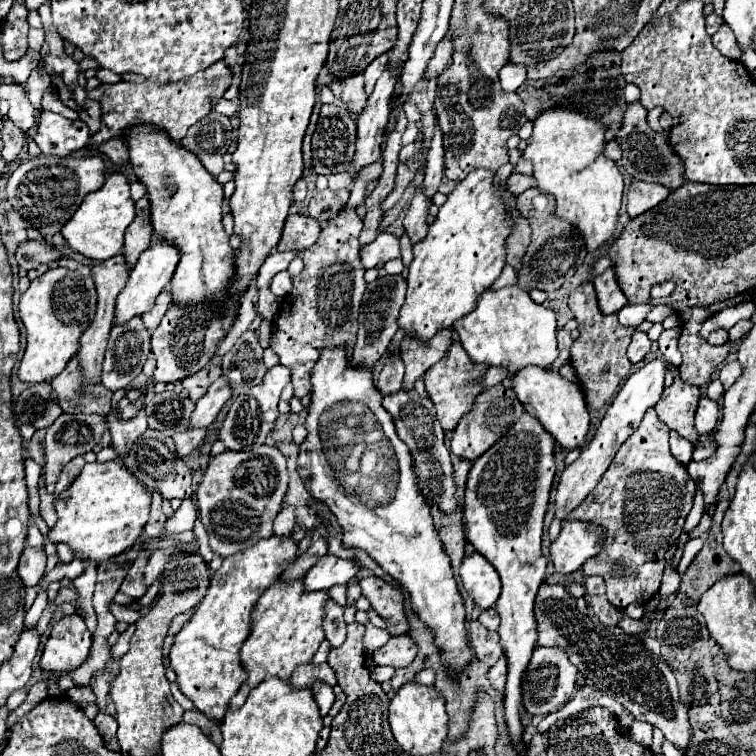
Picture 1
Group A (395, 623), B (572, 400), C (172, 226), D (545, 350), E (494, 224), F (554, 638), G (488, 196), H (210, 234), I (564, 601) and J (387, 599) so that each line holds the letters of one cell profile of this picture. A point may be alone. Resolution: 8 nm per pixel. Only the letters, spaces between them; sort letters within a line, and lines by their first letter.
A J
B
C H
D
E G
F I

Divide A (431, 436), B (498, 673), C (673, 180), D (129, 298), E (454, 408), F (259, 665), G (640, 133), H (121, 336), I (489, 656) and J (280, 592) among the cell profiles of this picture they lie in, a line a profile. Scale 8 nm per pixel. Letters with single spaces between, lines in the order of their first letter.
A
B
C G
D
E
F J
H
I

